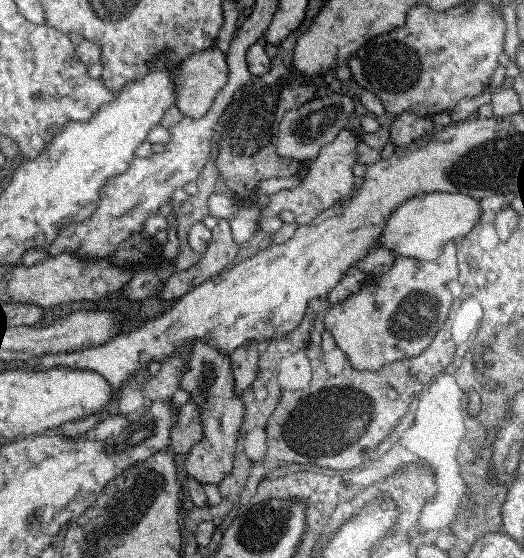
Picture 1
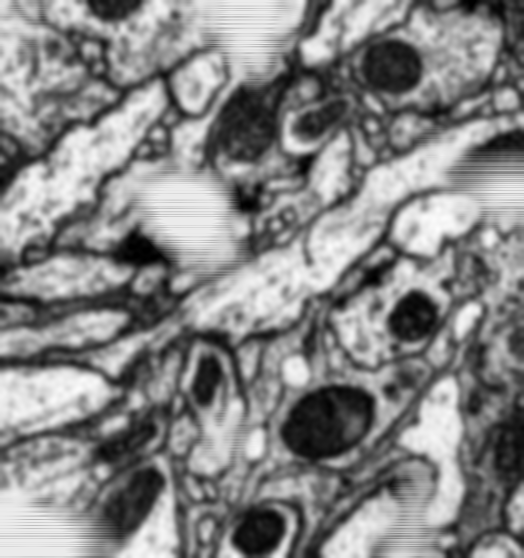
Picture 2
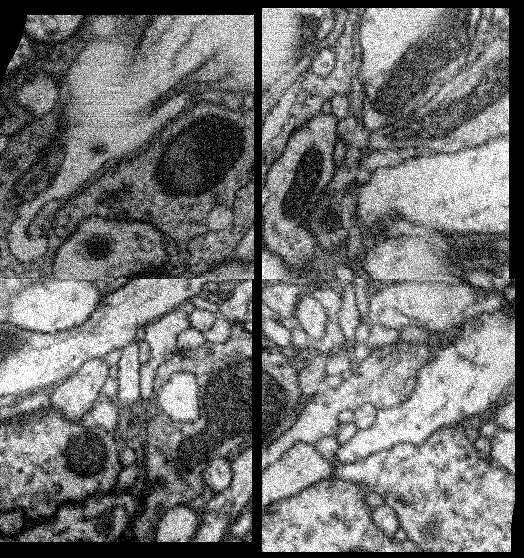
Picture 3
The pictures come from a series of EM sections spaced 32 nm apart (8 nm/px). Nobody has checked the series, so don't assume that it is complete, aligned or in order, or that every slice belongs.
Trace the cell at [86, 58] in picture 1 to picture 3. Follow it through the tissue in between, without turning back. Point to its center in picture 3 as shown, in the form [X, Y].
[385, 518]

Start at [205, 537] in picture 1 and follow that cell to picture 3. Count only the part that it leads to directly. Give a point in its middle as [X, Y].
[323, 63]

